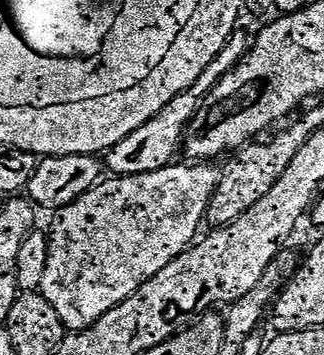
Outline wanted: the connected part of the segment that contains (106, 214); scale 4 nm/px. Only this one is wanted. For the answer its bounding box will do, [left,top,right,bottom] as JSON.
[42,163,221,332]

